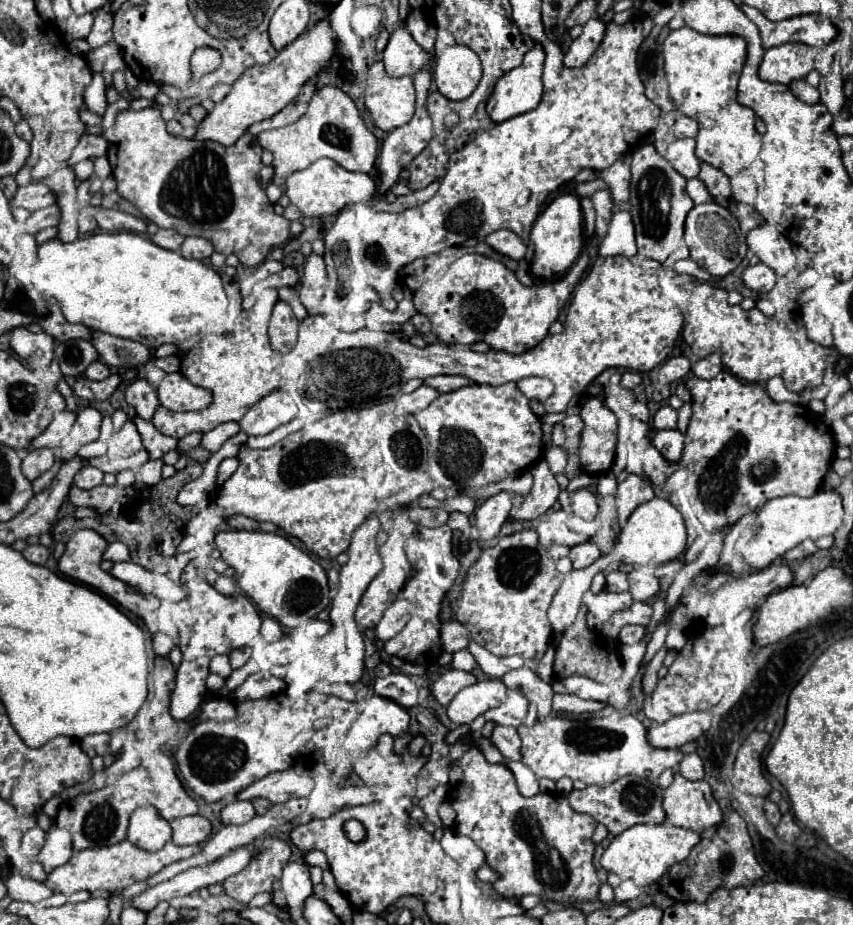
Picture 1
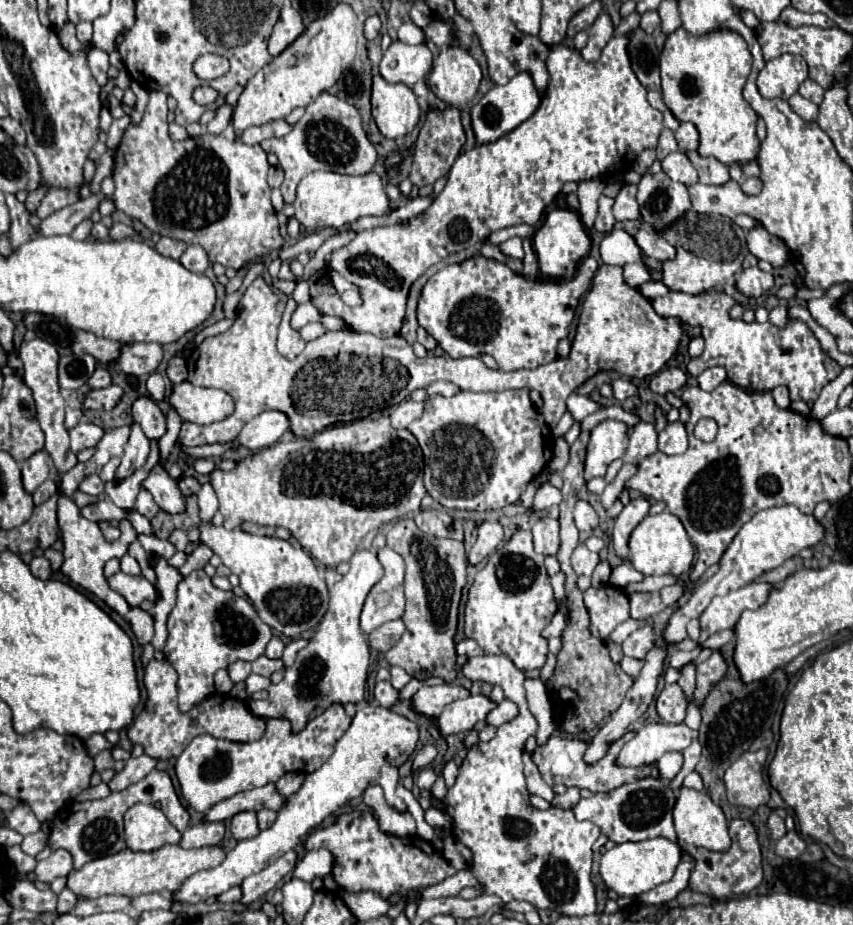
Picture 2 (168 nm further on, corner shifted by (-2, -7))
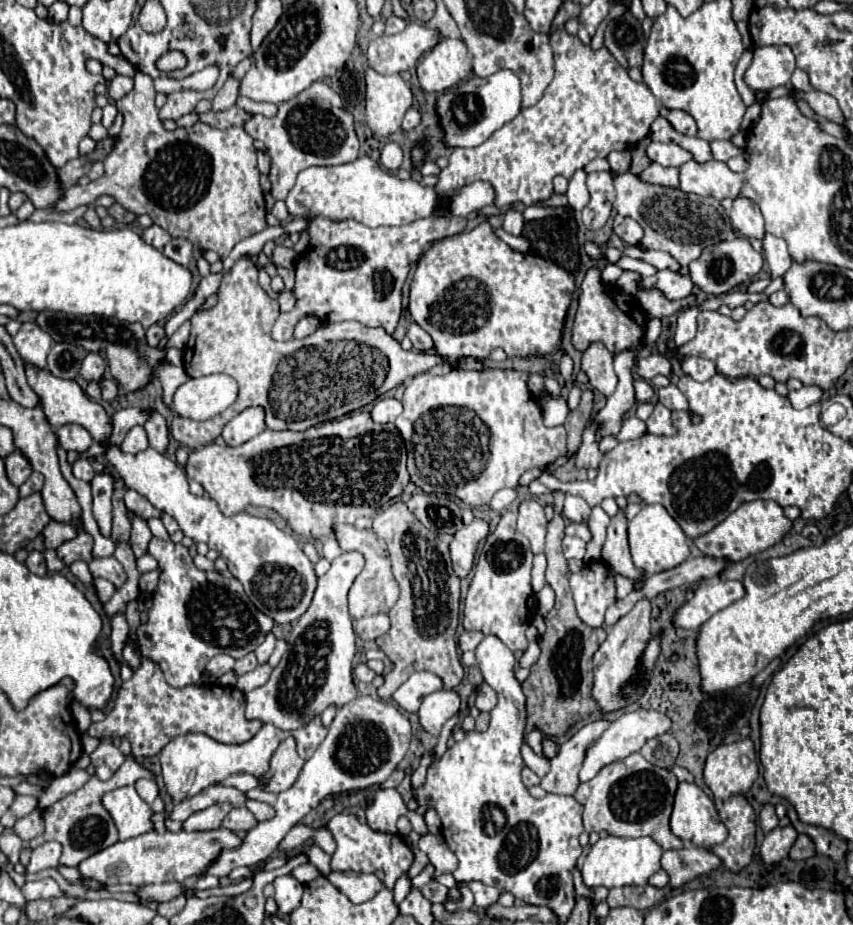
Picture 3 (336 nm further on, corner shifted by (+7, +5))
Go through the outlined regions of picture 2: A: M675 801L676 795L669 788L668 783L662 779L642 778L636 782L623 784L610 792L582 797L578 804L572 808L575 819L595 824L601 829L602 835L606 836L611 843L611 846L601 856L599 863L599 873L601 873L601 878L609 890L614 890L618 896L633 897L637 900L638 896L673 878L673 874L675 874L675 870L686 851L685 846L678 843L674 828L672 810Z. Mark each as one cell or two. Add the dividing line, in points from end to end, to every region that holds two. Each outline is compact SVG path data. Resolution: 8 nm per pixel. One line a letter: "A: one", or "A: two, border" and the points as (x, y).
A: two, border (676, 841), (667, 837), (655, 836), (637, 841), (629, 840), (611, 844)

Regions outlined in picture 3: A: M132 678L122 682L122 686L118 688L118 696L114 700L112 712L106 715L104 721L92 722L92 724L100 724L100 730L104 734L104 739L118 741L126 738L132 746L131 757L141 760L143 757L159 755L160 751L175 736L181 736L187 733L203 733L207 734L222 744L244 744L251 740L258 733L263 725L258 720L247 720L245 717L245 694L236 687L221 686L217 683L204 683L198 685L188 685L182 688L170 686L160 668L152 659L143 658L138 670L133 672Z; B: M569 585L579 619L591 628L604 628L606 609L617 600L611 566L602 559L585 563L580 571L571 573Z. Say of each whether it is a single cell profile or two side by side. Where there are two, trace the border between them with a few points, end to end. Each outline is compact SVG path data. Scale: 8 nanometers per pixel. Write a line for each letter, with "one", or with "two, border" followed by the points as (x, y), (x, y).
A: one
B: one

